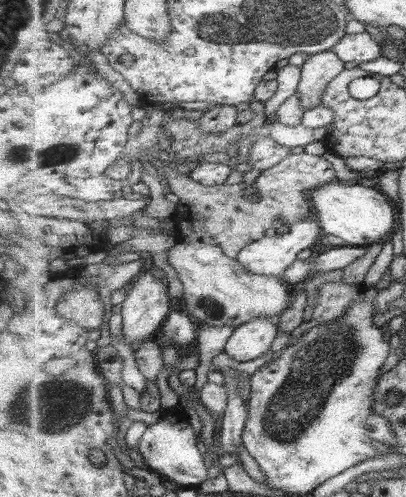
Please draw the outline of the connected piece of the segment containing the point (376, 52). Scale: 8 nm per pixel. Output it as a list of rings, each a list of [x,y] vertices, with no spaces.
[[[363,31],[357,34],[346,34],[332,51],[345,63],[361,64],[382,58],[383,44],[379,44],[371,34]]]

